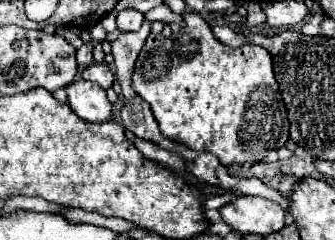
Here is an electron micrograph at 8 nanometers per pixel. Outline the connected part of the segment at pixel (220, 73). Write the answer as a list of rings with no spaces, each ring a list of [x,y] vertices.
[[[198,16],[194,18],[194,22],[190,22],[188,26],[184,24],[182,26],[182,34],[174,40],[164,40],[162,34],[150,34],[138,60],[136,60],[136,68],[134,68],[134,74],[132,74],[132,88],[138,96],[142,96],[150,108],[152,108],[152,114],[160,126],[160,132],[166,136],[166,138],[172,138],[176,142],[182,142],[186,146],[190,146],[192,150],[208,150],[212,154],[218,156],[218,160],[222,162],[222,166],[230,166],[230,164],[256,164],[260,162],[268,150],[278,150],[286,144],[288,140],[288,116],[286,116],[286,106],[282,102],[282,96],[280,96],[280,90],[278,90],[278,84],[276,84],[276,78],[274,78],[274,70],[272,70],[272,58],[270,58],[270,52],[260,48],[260,46],[254,46],[254,44],[244,44],[240,48],[230,48],[230,46],[224,46],[222,42],[218,42],[214,38],[214,34],[210,32],[210,26]]]

